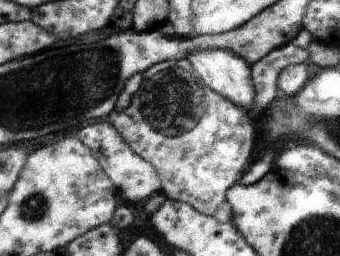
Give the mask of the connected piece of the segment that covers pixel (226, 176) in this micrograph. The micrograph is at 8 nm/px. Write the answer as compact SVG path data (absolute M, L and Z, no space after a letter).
M293 44L277 47L253 63L258 94L255 107L240 109L230 98L210 89L187 58L162 61L143 72L140 89L130 105L112 112L107 119L141 158L155 166L162 179L161 193L167 199L188 203L211 216L226 204L226 191L240 181L250 161L248 153L254 153L260 109L270 108L281 95L277 84L280 72L287 65L299 63L308 63L313 76L320 73L321 68L310 63L309 51Z

